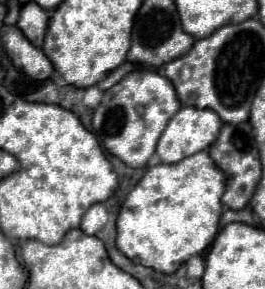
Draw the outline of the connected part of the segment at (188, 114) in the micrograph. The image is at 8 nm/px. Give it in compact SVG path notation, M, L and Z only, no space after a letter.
M181 107L157 143L161 163L179 163L189 155L205 151L217 139L221 125L221 117L211 109Z

